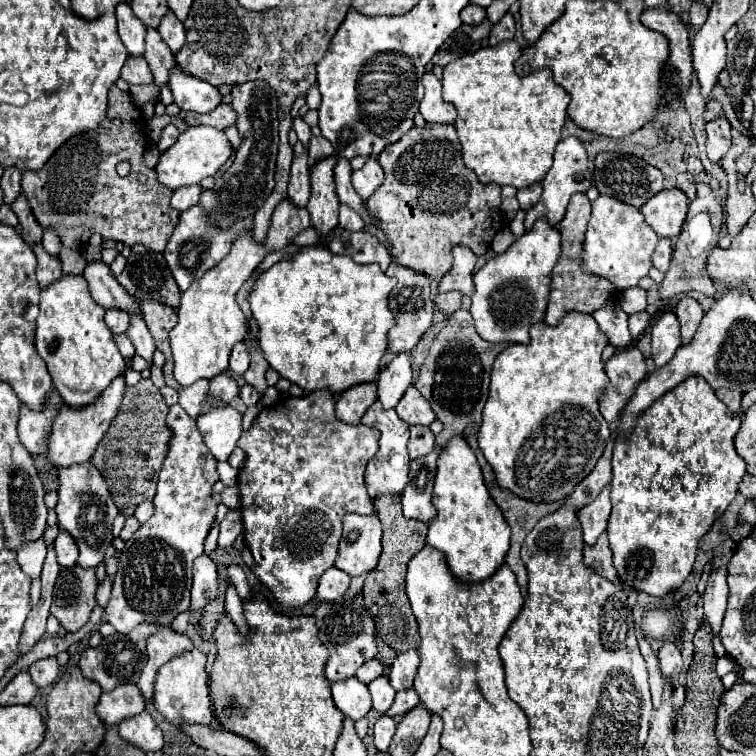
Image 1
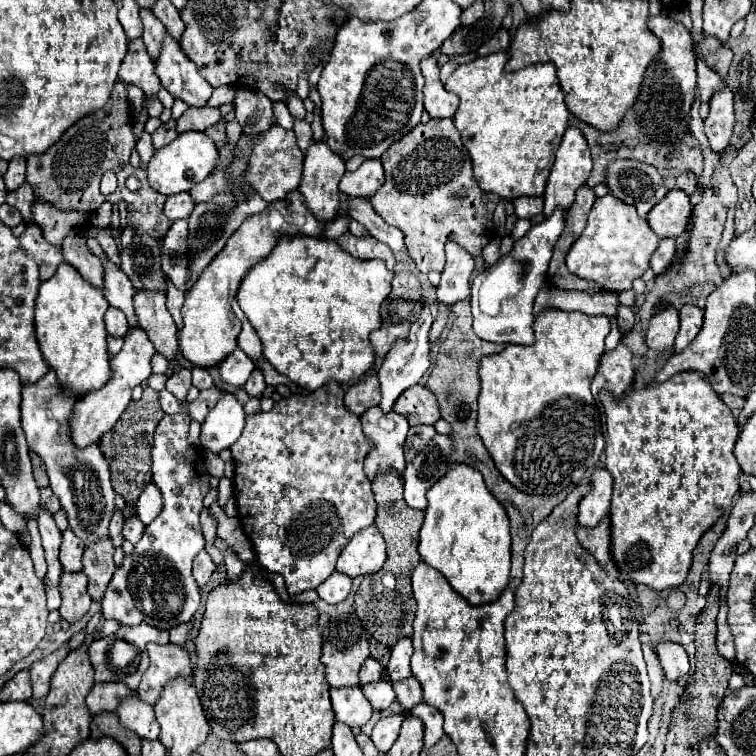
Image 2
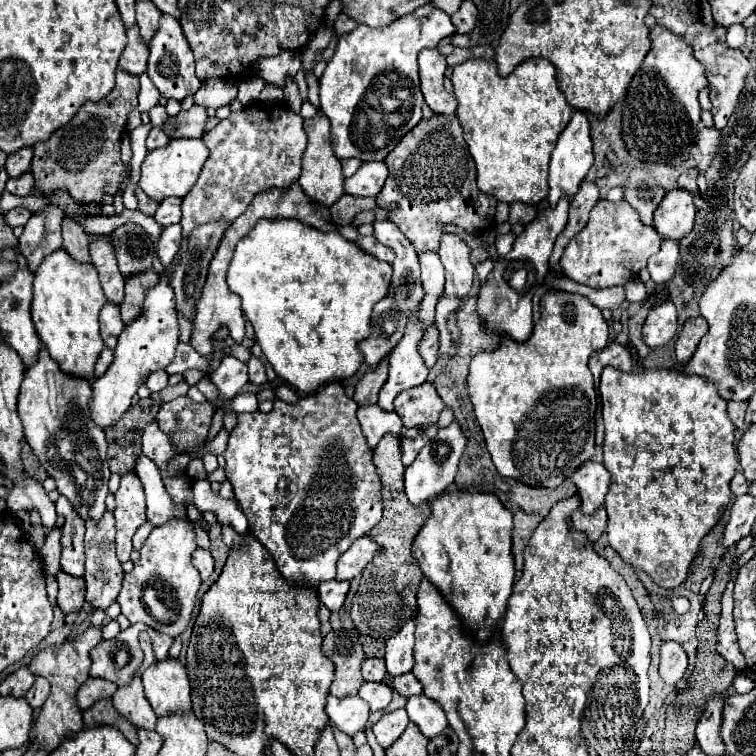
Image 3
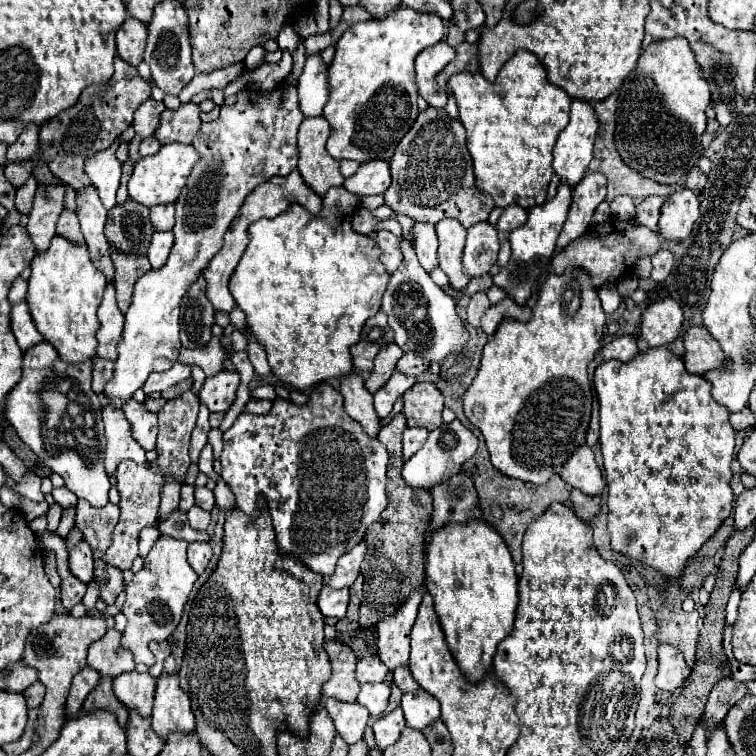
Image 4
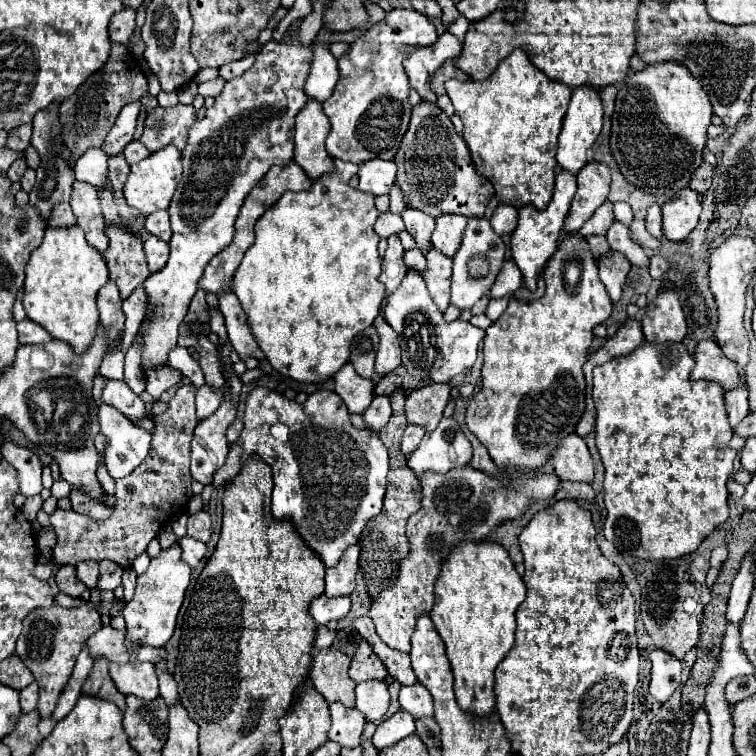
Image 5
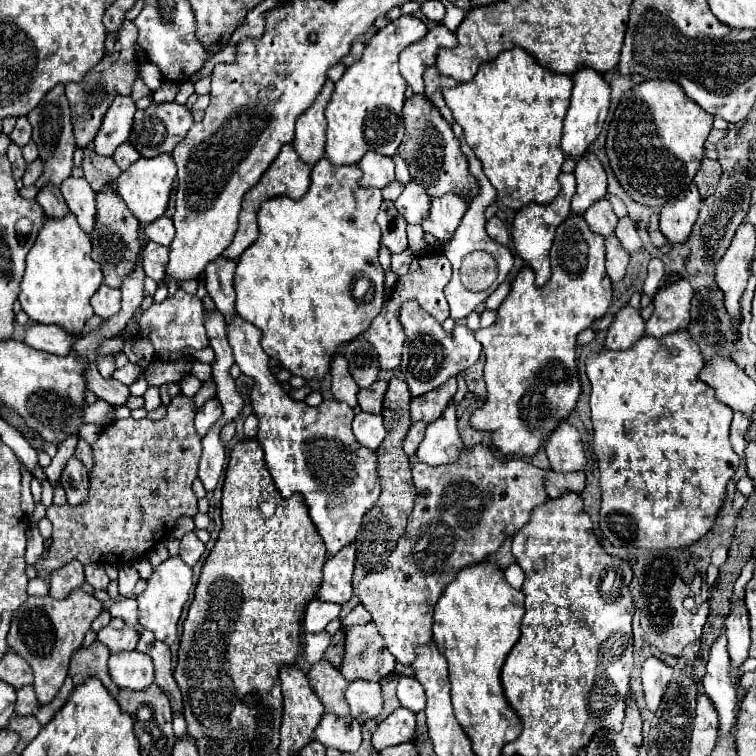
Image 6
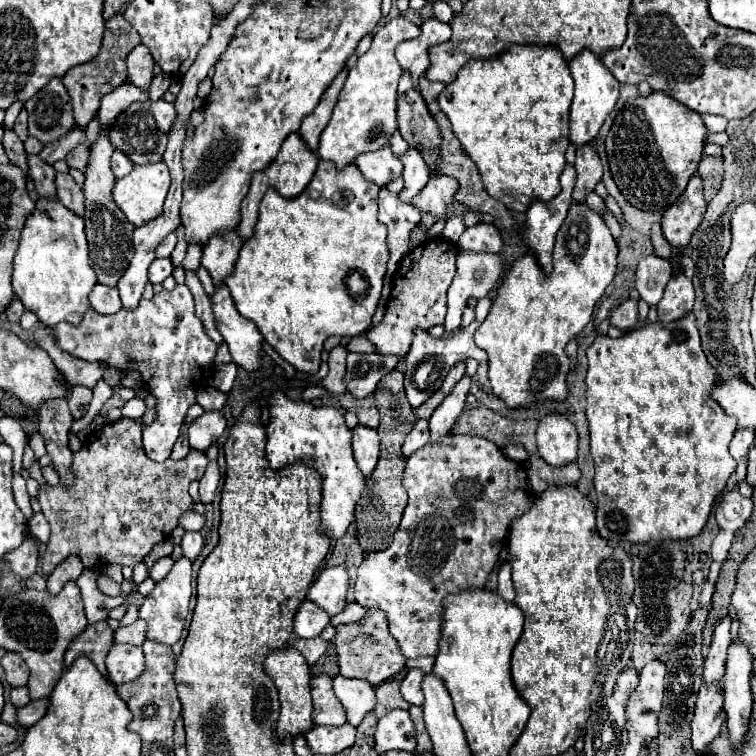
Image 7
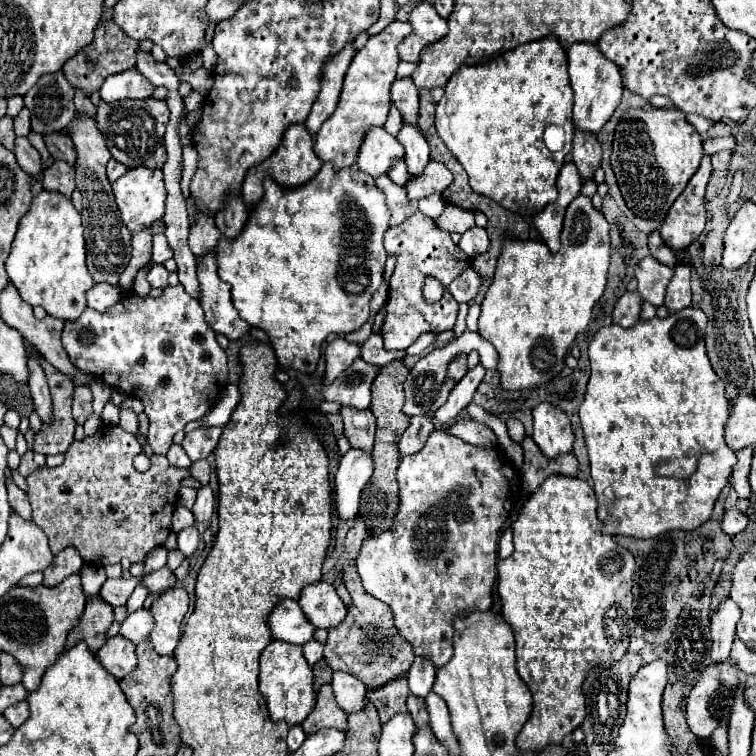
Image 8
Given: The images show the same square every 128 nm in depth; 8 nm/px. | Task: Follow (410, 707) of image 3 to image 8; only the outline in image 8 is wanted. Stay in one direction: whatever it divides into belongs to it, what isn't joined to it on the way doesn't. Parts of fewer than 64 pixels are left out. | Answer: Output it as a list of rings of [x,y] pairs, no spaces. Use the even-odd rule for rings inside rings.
[[[416,656],[408,670],[408,688],[412,694],[426,698],[436,680],[436,666],[424,656]]]

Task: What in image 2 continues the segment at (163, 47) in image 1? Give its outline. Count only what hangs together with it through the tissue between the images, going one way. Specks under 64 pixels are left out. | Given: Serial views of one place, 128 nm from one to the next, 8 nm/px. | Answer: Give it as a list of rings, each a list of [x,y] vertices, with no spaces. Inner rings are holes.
[[[148,8],[140,10],[140,18],[142,18],[142,24],[144,24],[142,40],[144,40],[146,50],[152,56],[152,60],[156,60],[156,56],[160,52],[160,40],[164,38],[166,28],[164,28],[164,24],[160,24],[160,20],[154,16],[154,12],[148,10]]]

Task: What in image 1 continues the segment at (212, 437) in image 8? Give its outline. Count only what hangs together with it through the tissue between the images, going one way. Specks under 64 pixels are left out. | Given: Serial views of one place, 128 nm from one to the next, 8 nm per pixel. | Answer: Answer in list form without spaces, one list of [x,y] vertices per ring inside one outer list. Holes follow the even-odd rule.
[[[238,342],[234,348],[232,348],[232,354],[230,354],[230,364],[228,364],[228,370],[230,374],[234,376],[242,376],[246,370],[248,370],[248,354],[246,354],[246,348],[242,342]]]

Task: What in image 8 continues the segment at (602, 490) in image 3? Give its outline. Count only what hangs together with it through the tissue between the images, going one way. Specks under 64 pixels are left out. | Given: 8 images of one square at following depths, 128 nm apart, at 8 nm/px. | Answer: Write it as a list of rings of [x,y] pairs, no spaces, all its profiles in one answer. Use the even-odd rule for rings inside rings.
[[[542,402],[534,408],[532,414],[534,414],[532,438],[548,458],[572,450],[574,444],[572,424],[558,406],[550,402]]]

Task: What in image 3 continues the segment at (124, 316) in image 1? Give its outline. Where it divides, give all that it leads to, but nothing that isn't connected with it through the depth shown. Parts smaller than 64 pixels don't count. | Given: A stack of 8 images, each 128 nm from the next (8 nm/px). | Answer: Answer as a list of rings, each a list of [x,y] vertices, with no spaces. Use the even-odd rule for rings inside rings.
[[[106,302],[104,308],[100,310],[100,332],[102,332],[104,346],[114,350],[116,348],[116,338],[122,330],[124,330],[124,322],[120,320],[118,304]]]

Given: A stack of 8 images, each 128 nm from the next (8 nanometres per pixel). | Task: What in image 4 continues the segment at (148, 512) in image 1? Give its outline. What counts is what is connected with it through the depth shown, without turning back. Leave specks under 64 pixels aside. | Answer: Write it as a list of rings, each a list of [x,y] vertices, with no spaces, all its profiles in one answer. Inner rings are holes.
[[[104,406],[102,410],[104,426],[106,426],[106,452],[104,452],[104,468],[108,476],[116,474],[116,468],[124,460],[132,460],[136,464],[146,462],[146,450],[134,440],[132,426],[126,420],[124,412],[114,406]],[[176,510],[170,514],[170,518],[166,518],[164,522],[158,522],[158,530],[166,536],[172,536],[176,540],[186,540],[186,542],[194,542],[194,540],[200,540],[200,542],[208,542],[208,532],[198,532],[194,528],[190,528],[188,524],[188,518],[184,512]]]

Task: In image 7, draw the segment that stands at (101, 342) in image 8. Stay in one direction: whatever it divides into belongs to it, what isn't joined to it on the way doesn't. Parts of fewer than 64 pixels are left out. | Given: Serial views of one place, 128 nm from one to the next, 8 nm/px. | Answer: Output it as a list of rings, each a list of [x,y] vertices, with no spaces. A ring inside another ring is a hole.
[[[176,286],[174,290],[162,290],[160,294],[154,294],[152,300],[140,300],[138,308],[134,310],[120,310],[116,314],[104,316],[96,310],[88,310],[78,326],[60,322],[54,326],[58,346],[72,354],[74,358],[86,360],[86,362],[104,362],[106,366],[118,368],[120,372],[138,372],[142,378],[142,384],[150,394],[156,398],[156,418],[150,426],[144,426],[144,450],[148,458],[156,462],[164,462],[172,446],[180,434],[180,426],[186,420],[188,408],[196,404],[198,396],[198,378],[208,378],[214,372],[214,356],[218,350],[218,344],[206,334],[202,320],[194,314],[194,298],[188,292],[186,286]]]

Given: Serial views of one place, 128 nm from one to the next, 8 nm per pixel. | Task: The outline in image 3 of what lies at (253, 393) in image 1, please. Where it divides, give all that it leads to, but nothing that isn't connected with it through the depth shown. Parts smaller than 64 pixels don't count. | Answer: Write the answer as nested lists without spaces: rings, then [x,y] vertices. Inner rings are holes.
[[[254,354],[248,360],[248,374],[250,374],[252,384],[264,384],[266,382],[266,364],[260,358],[256,358]]]

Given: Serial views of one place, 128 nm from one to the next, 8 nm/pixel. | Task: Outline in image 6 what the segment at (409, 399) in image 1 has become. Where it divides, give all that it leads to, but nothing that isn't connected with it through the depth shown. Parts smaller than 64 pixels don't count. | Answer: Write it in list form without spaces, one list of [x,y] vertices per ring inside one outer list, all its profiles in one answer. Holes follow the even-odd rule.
[[[448,378],[440,388],[424,394],[424,396],[418,396],[418,398],[412,398],[412,404],[410,404],[410,418],[412,422],[432,422],[436,420],[444,408],[448,406],[448,402],[452,400],[452,396],[456,394],[456,378]]]

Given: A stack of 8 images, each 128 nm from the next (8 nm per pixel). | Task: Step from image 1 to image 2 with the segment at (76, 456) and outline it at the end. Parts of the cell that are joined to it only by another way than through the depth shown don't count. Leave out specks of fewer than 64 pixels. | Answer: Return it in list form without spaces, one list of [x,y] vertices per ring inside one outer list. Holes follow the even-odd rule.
[[[130,328],[128,334],[124,336],[122,350],[118,352],[118,356],[114,356],[110,360],[110,368],[112,368],[110,380],[100,390],[92,390],[76,402],[76,408],[74,408],[74,414],[70,420],[72,440],[76,442],[76,446],[86,448],[88,444],[98,442],[108,430],[112,430],[112,426],[118,422],[120,414],[126,410],[126,406],[132,400],[132,388],[140,386],[144,380],[150,378],[154,354],[156,354],[156,348],[150,342],[146,330],[144,328]]]

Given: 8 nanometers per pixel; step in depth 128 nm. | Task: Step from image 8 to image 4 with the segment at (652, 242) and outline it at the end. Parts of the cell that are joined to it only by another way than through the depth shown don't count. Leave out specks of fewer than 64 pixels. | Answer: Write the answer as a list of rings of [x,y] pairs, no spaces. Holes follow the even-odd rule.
[[[648,196],[646,200],[636,204],[636,222],[650,228],[652,232],[658,232],[658,218],[660,218],[660,206],[664,198],[660,196]]]

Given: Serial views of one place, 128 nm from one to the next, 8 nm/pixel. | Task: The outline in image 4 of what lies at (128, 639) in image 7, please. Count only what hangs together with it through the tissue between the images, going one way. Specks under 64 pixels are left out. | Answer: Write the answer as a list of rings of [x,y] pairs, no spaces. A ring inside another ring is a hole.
[[[108,630],[100,640],[88,648],[88,666],[98,670],[102,676],[118,676],[134,670],[134,658],[120,646],[120,632]]]

